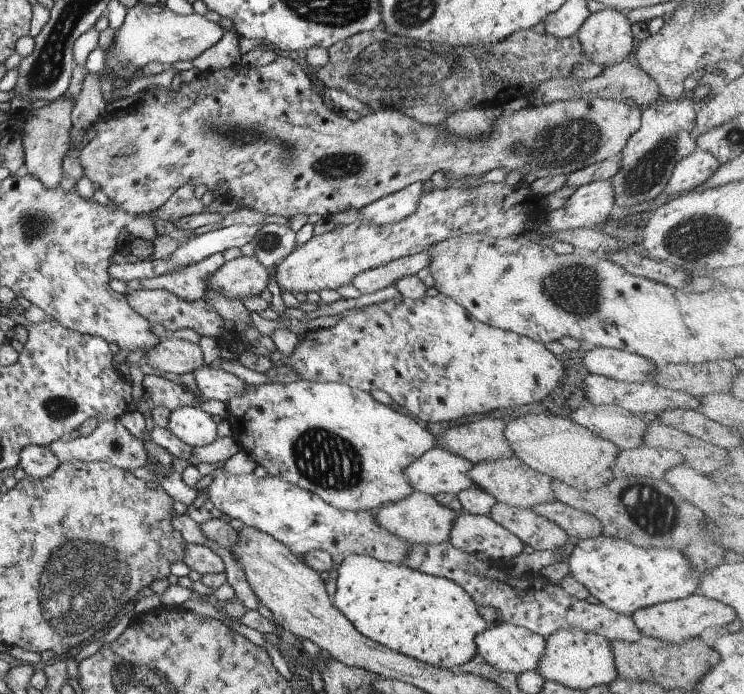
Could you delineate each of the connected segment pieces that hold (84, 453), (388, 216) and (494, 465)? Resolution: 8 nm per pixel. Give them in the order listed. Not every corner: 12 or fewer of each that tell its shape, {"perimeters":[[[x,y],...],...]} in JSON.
{"perimeters":[[[119,420],[49,445],[59,462],[146,466],[147,450]],[[424,184],[399,192],[360,209],[372,226],[400,222],[416,212]],[[517,457],[468,472],[500,503],[533,509],[557,501],[553,479]]]}

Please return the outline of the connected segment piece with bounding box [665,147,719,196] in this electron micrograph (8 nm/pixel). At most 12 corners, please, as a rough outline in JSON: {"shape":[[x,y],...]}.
{"shape":[[699,147],[682,158],[665,193],[702,186],[718,160]]}

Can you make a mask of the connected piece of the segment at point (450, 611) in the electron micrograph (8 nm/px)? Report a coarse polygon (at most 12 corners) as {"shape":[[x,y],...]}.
{"shape":[[346,556],[334,605],[369,640],[459,669],[490,626],[470,594]]}

